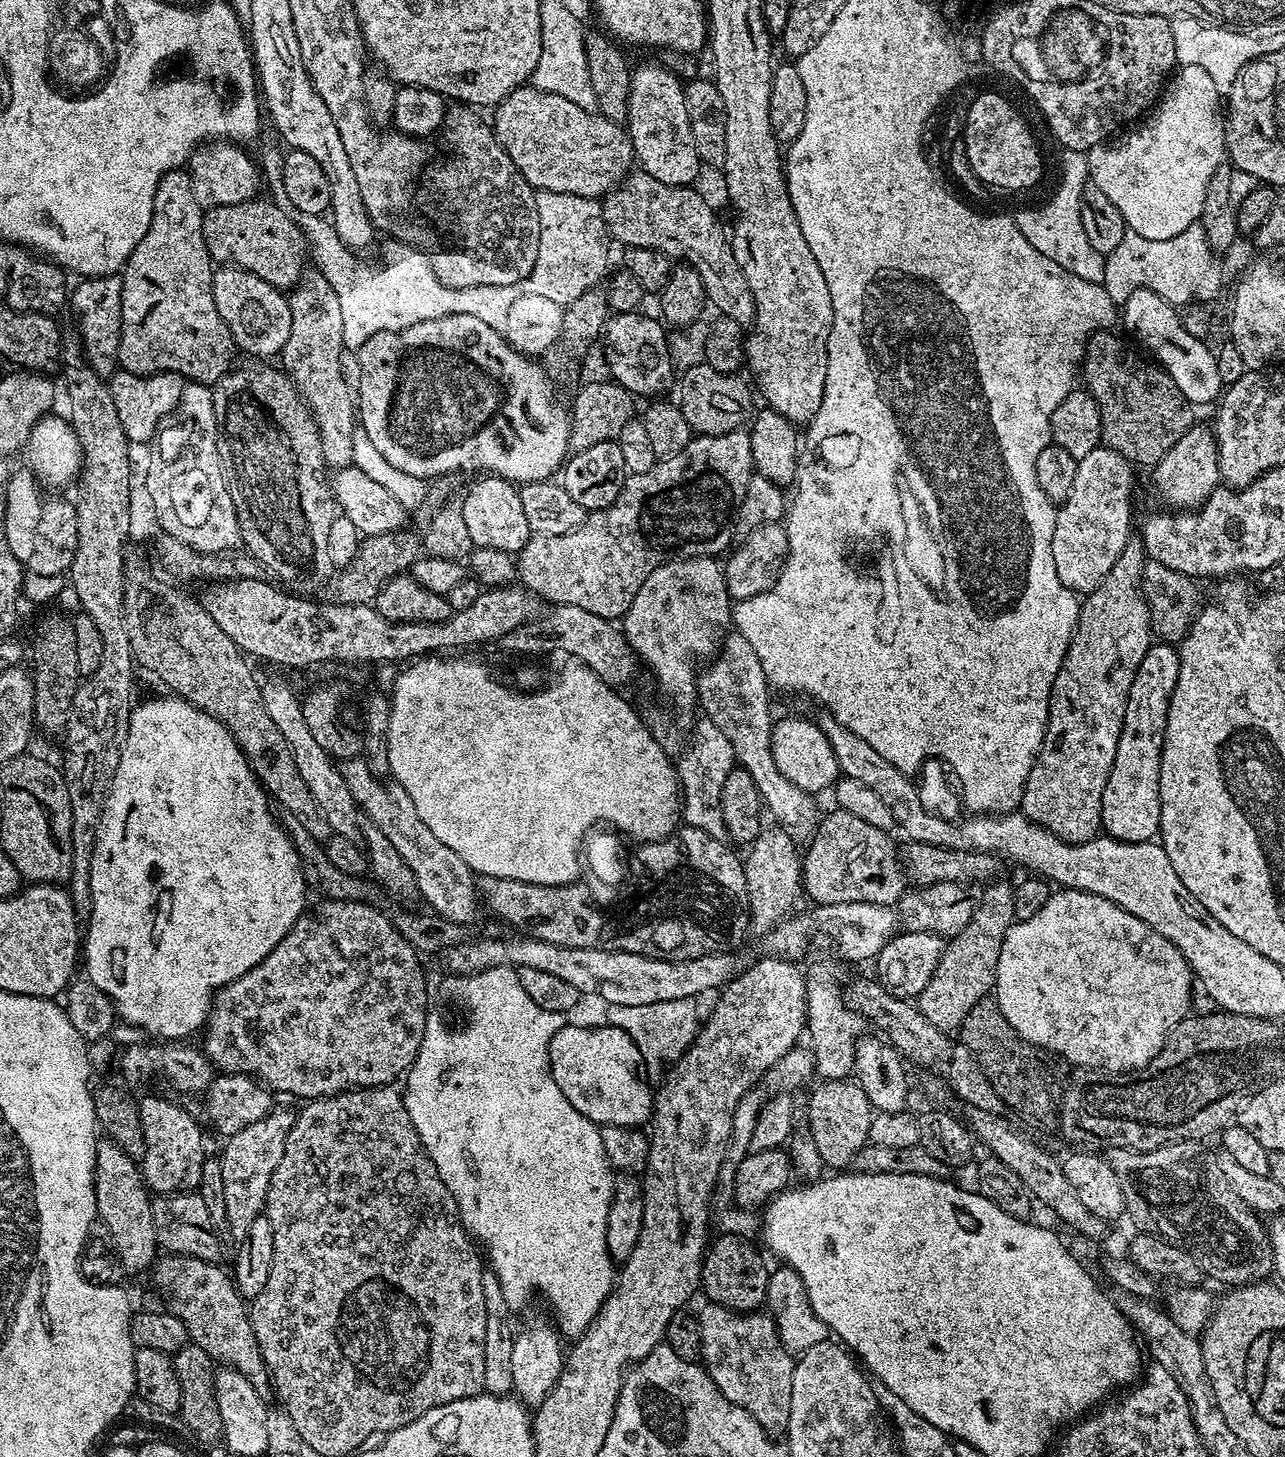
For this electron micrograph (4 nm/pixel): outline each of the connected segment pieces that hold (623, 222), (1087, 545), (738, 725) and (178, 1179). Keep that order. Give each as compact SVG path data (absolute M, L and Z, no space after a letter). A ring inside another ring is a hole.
M643 170L629 172L623 182L603 197L608 235L615 243L617 240L620 246L646 246L694 266L704 283L708 304L716 307L719 315L733 319L740 325L750 326L756 320L754 294L750 290L750 282L746 282L746 274L742 274L742 266L738 266L732 253L729 229L720 225L711 206L696 190L692 186L671 188Z
M1103 446L1090 450L1086 458L1076 461L1074 487L1070 498L1056 510L1052 553L1054 570L1058 570L1058 582L1071 592L1093 592L1110 574L1114 562L1133 535L1132 487L1136 484L1134 465L1122 454Z
M735 630L729 631L725 635L719 652L696 678L698 708L704 711L701 713L706 719L714 722L714 726L718 726L718 730L722 730L722 734L726 734L730 746L734 746L736 763L748 771L750 778L754 778L754 786L758 786L758 794L767 815L769 812L776 819L773 821L777 825L787 828L797 841L804 842L816 830L818 823L817 797L806 790L798 790L798 786L794 786L794 782L790 782L790 778L786 778L786 774L782 774L782 770L778 770L778 765L774 763L774 754L770 750L774 715L772 716L772 708L768 705L768 692L770 693L770 685L762 670L762 662L758 662L758 654L754 654L754 646L750 646L750 642L746 642L746 638Z
M140 1096L142 1138L146 1138L143 1160L139 1161L140 1174L145 1184L156 1194L191 1192L199 1189L202 1166L206 1159L201 1121L195 1120L183 1103L175 1104L164 1096Z

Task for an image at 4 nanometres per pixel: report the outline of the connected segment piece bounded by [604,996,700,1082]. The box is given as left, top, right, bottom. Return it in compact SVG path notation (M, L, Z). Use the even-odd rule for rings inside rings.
M691 996L643 1006L608 1004L604 1019L609 1027L622 1029L626 1034L630 1034L631 1040L642 1054L645 1077L649 1081L658 1082L664 1078L668 1069L676 1064L699 1032L700 1017L698 1018L695 1006L697 1002L697 997Z

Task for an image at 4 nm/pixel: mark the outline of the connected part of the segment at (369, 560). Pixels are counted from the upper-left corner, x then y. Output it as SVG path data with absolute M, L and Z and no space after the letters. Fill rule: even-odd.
M409 530L387 532L377 536L365 536L356 549L356 556L351 564L343 570L335 573L332 584L331 599L337 604L372 604L375 601L378 590L390 578L407 573L412 563L420 559L422 555L422 540Z

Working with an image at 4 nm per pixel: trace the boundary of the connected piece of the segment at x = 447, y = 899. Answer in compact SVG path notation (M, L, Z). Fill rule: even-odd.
M364 758L343 761L340 772L346 778L346 786L350 786L350 794L354 794L357 809L367 817L371 825L390 838L391 845L398 850L406 866L414 870L419 899L424 899L429 904L425 905L435 915L455 924L471 925L471 920L476 916L476 904L478 908L477 877L466 866L466 862L462 862L462 858L458 858L458 854L454 854L454 850L450 850L450 846L440 841L430 831L430 826L426 826L426 822L418 818L418 810L414 810L410 794L406 794L406 790L398 783L383 784L372 773L371 766Z

